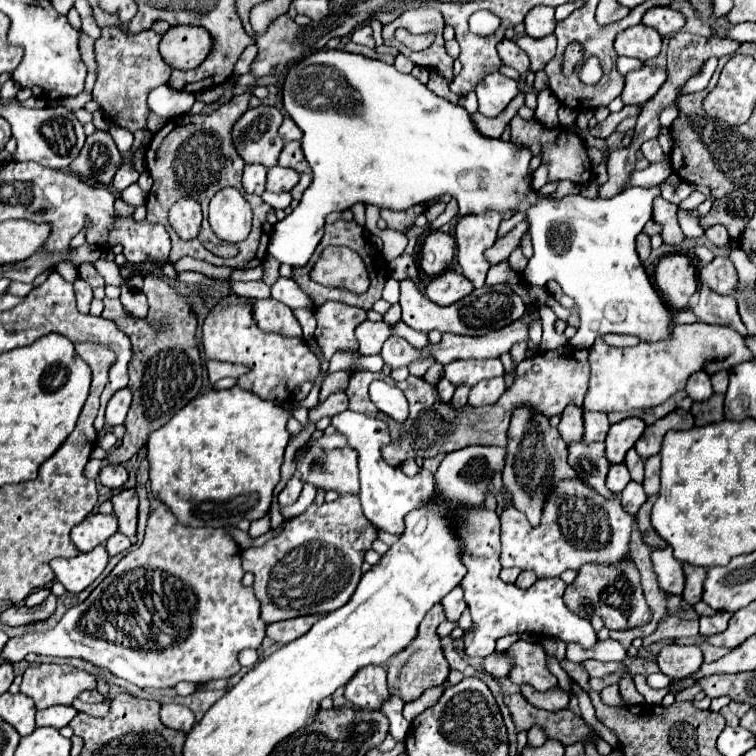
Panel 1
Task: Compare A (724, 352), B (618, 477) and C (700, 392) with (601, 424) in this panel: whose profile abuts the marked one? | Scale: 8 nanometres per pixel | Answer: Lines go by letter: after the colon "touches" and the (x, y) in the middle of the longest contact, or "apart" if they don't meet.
A: touches (595, 410)
B: apart
C: apart

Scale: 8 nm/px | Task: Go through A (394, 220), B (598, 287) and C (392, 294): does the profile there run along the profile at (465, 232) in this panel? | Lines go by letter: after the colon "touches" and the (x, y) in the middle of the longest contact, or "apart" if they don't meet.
A: apart
B: touches (482, 214)
C: apart

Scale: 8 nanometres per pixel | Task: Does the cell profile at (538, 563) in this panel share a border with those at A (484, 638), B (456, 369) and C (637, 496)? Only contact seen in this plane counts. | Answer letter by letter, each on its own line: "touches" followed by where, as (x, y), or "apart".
A: touches (500, 542)
B: apart
C: touches (623, 507)

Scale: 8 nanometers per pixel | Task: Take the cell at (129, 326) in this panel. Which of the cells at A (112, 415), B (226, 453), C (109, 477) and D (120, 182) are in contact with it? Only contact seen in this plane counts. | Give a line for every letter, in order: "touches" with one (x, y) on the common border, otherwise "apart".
A: touches (130, 403)
B: touches (167, 421)
C: touches (116, 463)
D: apart

